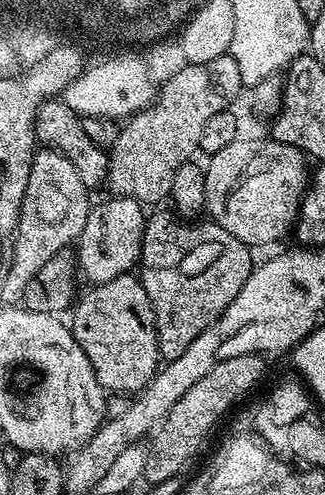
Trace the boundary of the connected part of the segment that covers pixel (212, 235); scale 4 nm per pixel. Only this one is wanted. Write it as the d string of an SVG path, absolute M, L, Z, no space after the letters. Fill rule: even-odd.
M152 214L148 215L145 231L141 237L141 257L139 259L139 281L148 292L153 304L153 316L157 324L157 349L162 359L178 358L183 356L183 352L187 352L187 348L191 348L191 342L197 336L203 333L212 322L216 322L221 314L231 304L231 300L235 300L235 296L243 288L243 284L247 280L247 276L253 271L255 259L252 258L250 247L246 246L235 236L231 236L231 232L227 232L216 224L208 224L209 226L173 226L173 218L169 214Z

